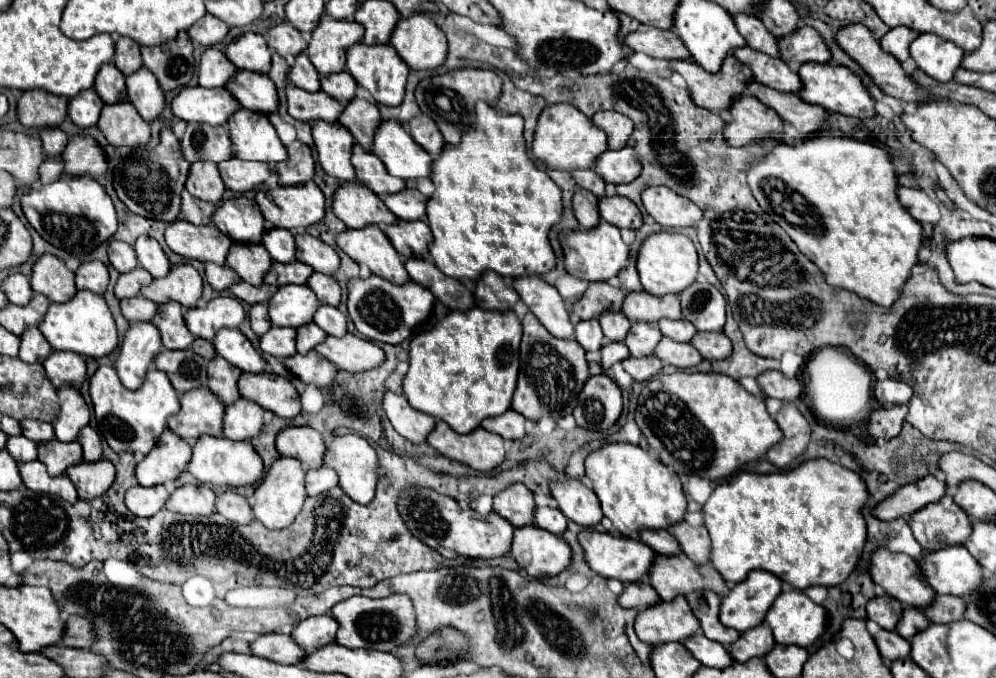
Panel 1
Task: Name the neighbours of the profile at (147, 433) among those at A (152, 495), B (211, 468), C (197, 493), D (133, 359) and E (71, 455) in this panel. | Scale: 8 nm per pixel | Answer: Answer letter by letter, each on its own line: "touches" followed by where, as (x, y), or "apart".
A: apart
B: apart
C: apart
D: touches (125, 386)
E: apart

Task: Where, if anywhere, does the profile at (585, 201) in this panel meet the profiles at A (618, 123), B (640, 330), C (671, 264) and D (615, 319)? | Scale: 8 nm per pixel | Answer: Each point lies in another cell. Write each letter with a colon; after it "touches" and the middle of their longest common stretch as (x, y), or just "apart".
A: apart
B: apart
C: apart
D: apart

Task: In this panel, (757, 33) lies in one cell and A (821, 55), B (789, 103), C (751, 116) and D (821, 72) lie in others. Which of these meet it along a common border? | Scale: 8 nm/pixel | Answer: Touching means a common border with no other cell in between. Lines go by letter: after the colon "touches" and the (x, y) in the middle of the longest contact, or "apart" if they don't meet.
A: touches (778, 48)
B: apart
C: apart
D: apart

